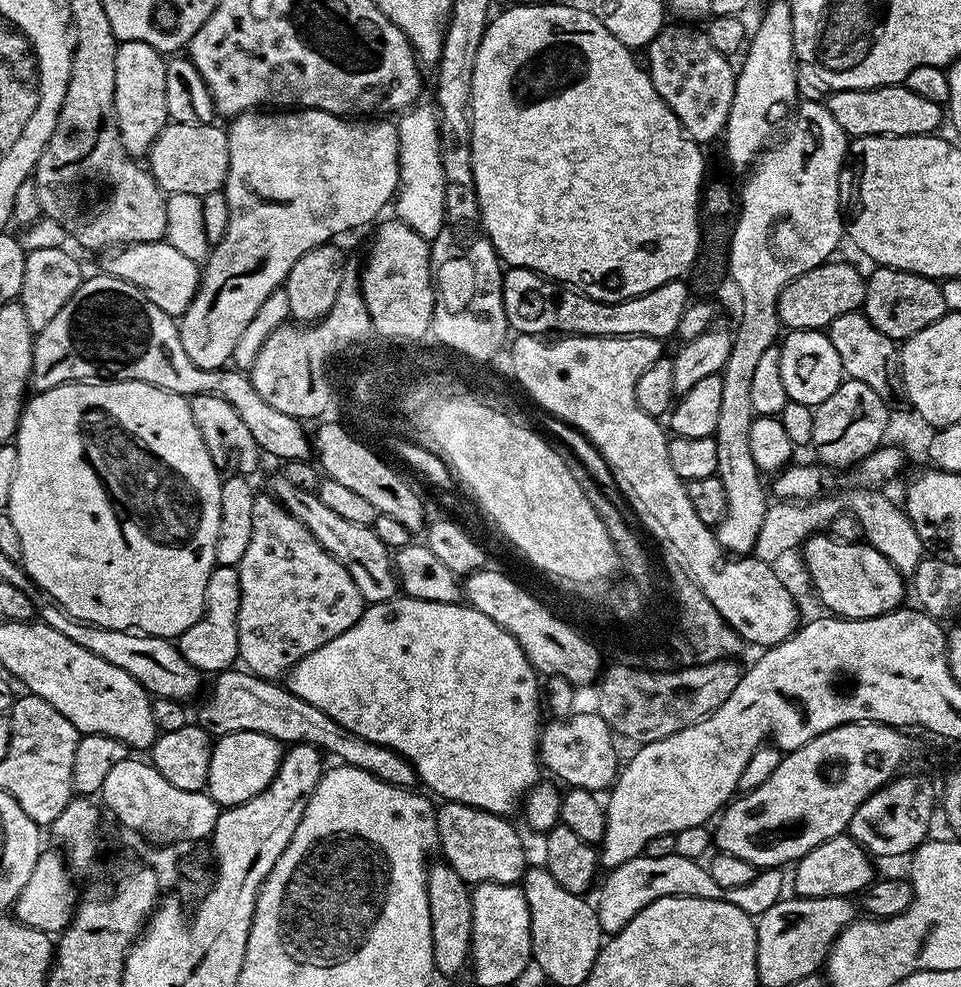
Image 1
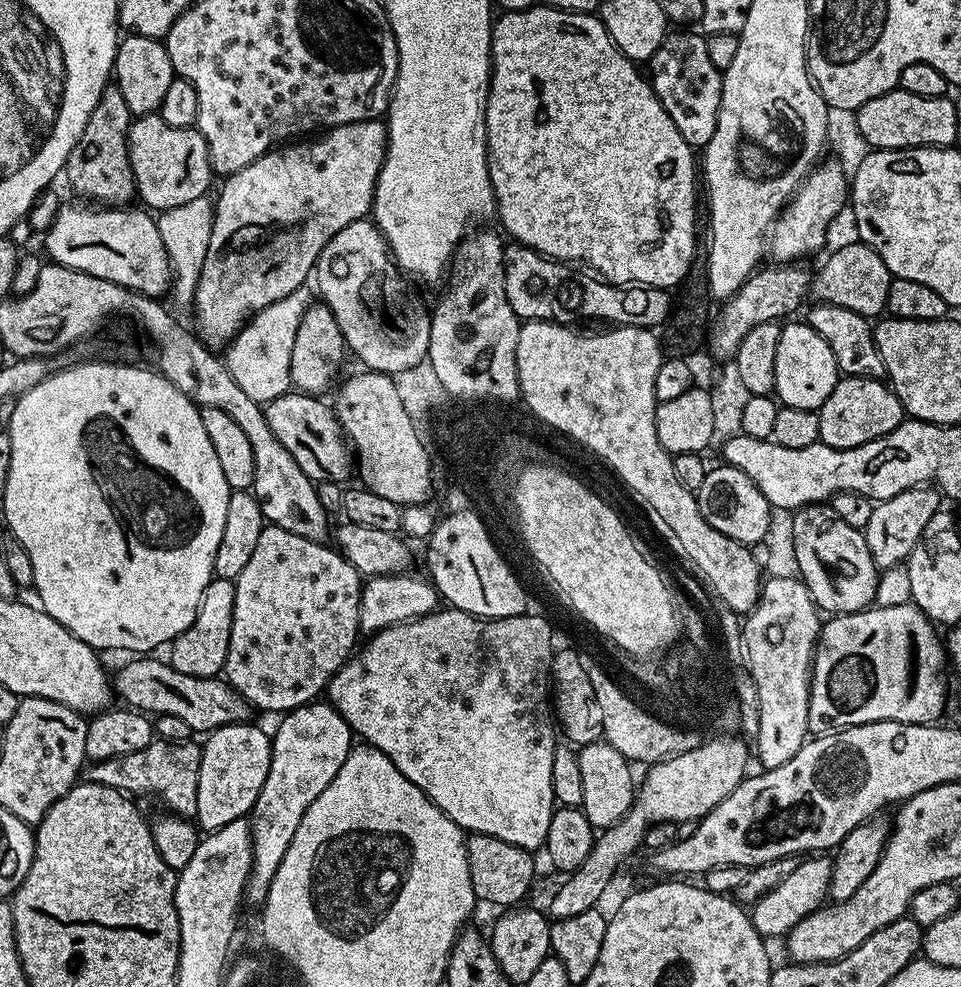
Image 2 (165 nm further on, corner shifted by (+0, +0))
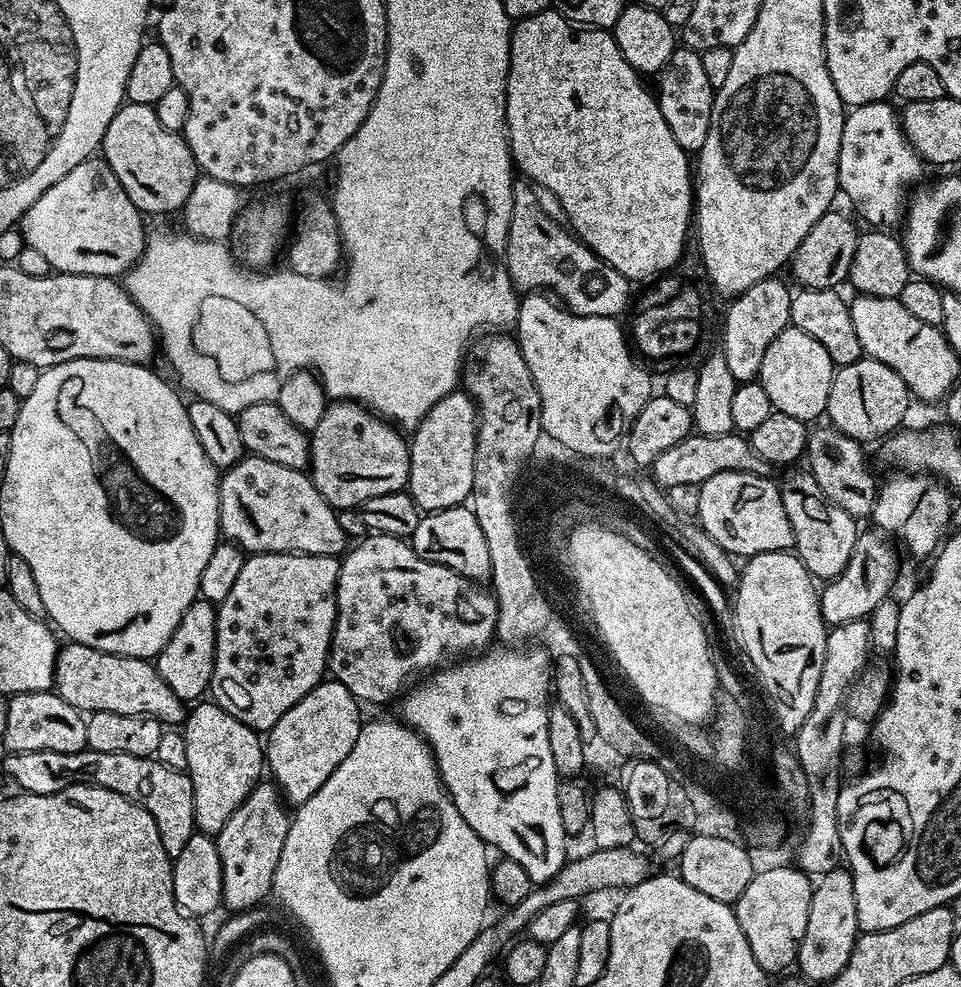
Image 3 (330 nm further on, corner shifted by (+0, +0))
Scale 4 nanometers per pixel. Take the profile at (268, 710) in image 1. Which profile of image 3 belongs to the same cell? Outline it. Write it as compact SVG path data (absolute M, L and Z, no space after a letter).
M71 642L65 643L57 651L56 654L56 674L54 677L54 691L60 695L63 700L70 702L70 706L74 706L80 712L85 714L91 714L93 712L113 712L114 714L142 714L143 716L153 716L156 720L160 721L165 726L176 726L183 725L186 719L186 704L185 701L178 698L178 694L174 694L174 690L170 690L170 686L166 686L166 682L162 678L162 674L156 669L155 663L149 662L147 659L138 656L115 656L109 652L103 652L102 650L94 650L90 646L85 644L74 644Z

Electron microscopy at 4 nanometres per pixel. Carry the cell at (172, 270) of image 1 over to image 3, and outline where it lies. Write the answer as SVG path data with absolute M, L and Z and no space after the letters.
M93 158L78 162L70 174L58 178L30 210L20 219L18 225L24 236L25 245L39 250L50 262L57 273L69 272L75 276L110 276L120 278L133 268L144 254L146 231L144 232L145 217L130 202L130 194L122 190L122 182L114 178L114 170L102 158Z

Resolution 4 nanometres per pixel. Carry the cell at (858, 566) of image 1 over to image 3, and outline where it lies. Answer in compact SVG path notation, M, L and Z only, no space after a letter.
M791 472L787 473L789 476L785 480L779 481L779 486L782 506L786 506L786 518L790 518L790 526L794 530L794 551L813 577L827 582L841 572L846 562L850 562L858 524L850 514L846 514L846 510L838 510L838 506L822 494L822 486L814 482L811 472Z

